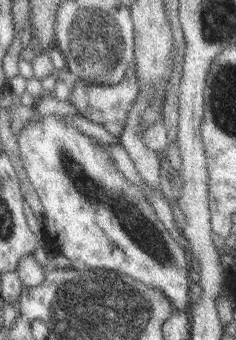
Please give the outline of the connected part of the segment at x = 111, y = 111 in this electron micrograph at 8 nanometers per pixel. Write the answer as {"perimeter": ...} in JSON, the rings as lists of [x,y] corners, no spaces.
{"perimeter":[[[133,67],[126,71],[124,79],[116,85],[94,85],[78,79],[68,101],[78,110],[80,116],[88,118],[94,124],[104,126],[112,136],[119,137],[124,130],[130,107],[137,99],[139,91],[140,83],[136,79]]]}

